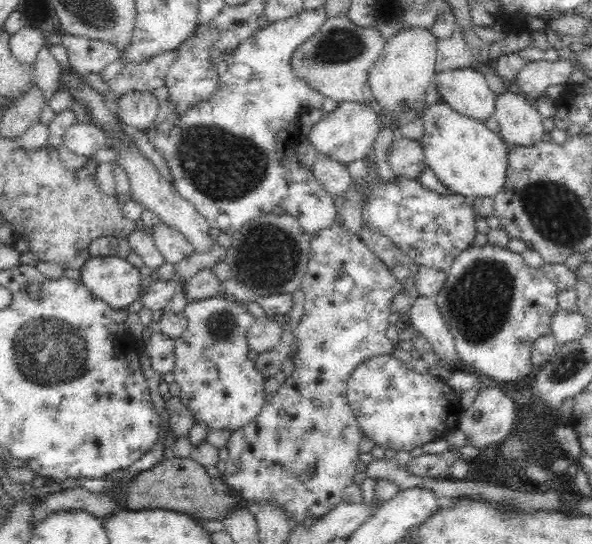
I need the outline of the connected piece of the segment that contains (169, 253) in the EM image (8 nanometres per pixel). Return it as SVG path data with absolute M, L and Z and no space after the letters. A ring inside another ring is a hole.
M162 222L153 228L151 235L157 250L163 256L163 261L167 263L175 265L193 252L189 241L177 229L164 225Z

